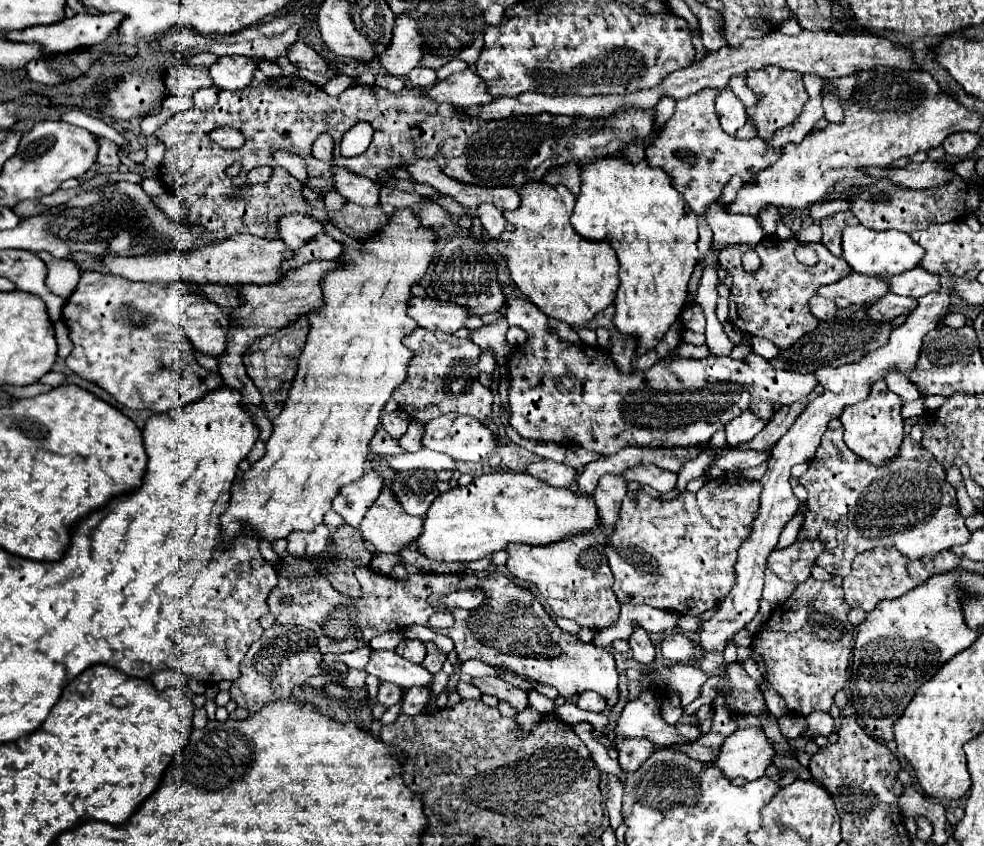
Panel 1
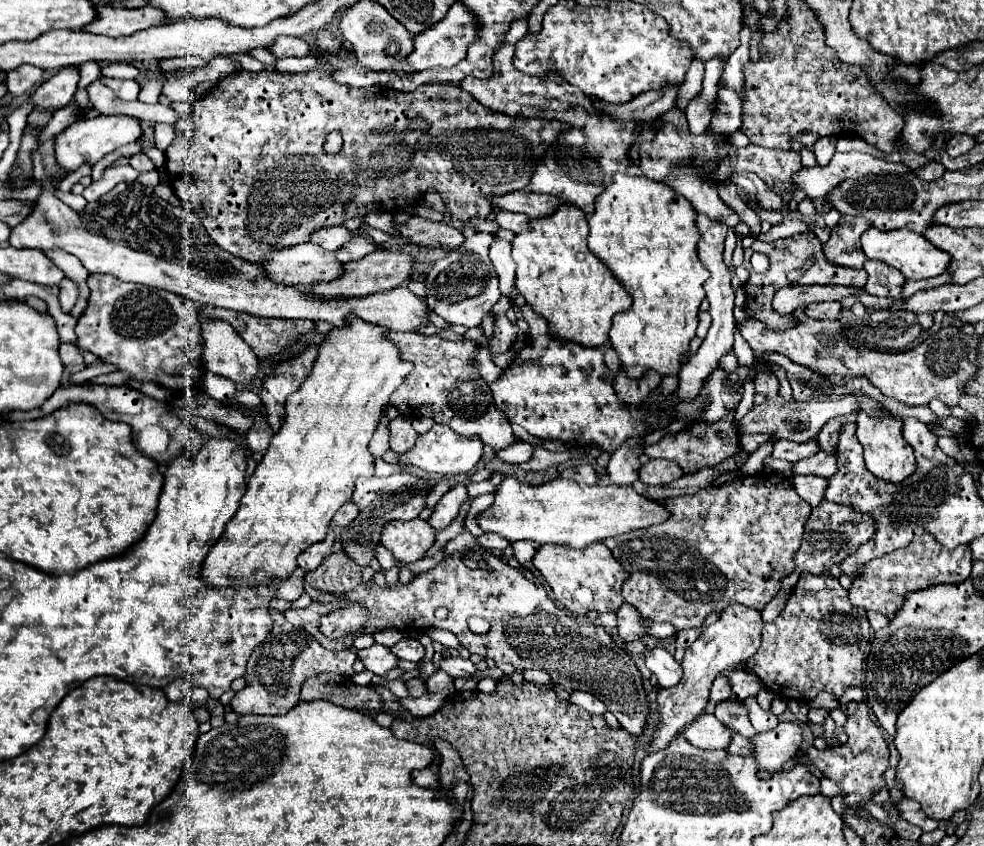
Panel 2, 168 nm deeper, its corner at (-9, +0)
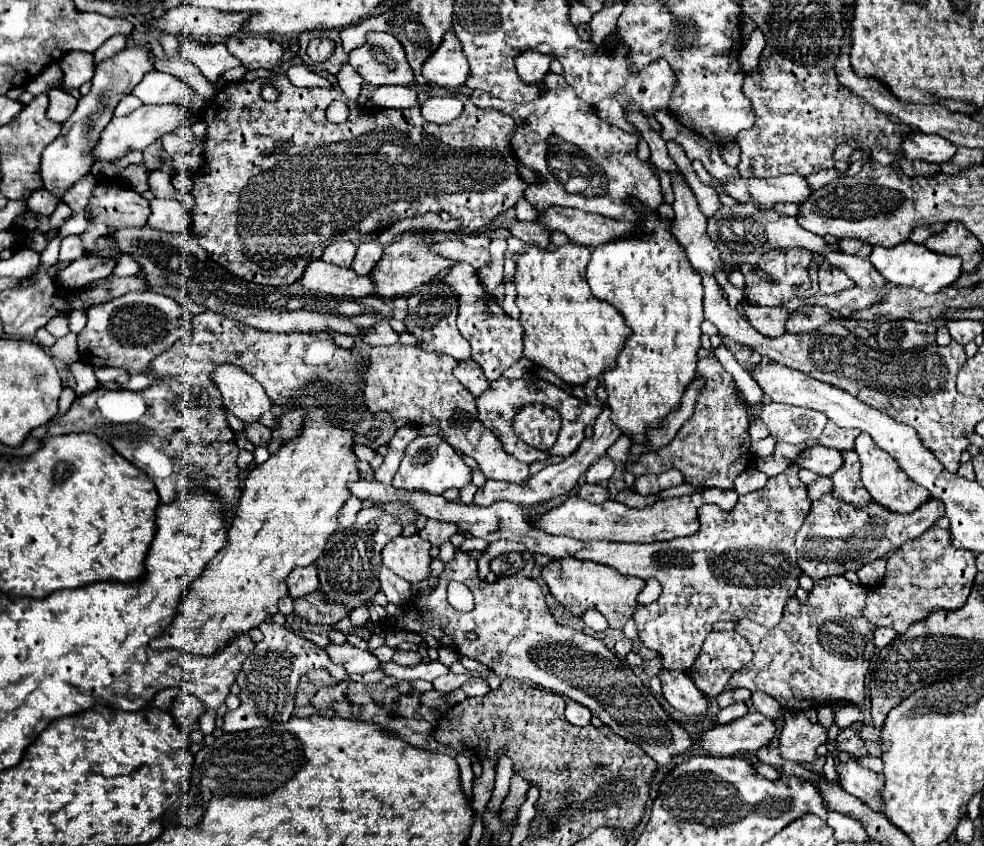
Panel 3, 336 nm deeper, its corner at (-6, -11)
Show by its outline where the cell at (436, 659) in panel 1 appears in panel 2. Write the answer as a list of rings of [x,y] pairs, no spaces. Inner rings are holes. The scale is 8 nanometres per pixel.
[[[423,634],[423,636],[419,638],[419,642],[423,644],[423,648],[425,648],[425,652],[427,652],[427,654],[425,654],[425,658],[423,658],[425,662],[427,662],[427,660],[431,660],[435,652],[441,652],[441,654],[447,654],[447,648],[445,648],[443,644],[439,644],[439,642],[431,640],[431,638],[427,636],[427,634]]]

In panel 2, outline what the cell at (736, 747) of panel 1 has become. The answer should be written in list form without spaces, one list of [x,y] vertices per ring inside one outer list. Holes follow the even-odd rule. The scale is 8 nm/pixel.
[[[779,722],[771,732],[751,738],[755,746],[755,760],[763,770],[777,772],[787,760],[791,760],[801,746],[803,730],[797,722]]]

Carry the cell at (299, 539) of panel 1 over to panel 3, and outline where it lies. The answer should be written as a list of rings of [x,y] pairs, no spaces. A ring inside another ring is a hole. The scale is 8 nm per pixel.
[[[308,565],[308,567],[296,567],[288,579],[288,593],[292,599],[296,597],[302,597],[302,595],[308,595],[312,591],[318,589],[318,569],[314,565]]]

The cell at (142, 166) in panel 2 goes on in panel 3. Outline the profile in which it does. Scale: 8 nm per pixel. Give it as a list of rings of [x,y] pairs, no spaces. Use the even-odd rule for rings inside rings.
[[[150,171],[148,173],[148,187],[150,191],[156,195],[156,197],[162,197],[162,199],[178,199],[178,201],[184,201],[186,203],[186,209],[192,209],[194,205],[194,199],[192,195],[186,195],[186,193],[178,193],[172,183],[170,183],[170,177],[168,173],[164,171]]]

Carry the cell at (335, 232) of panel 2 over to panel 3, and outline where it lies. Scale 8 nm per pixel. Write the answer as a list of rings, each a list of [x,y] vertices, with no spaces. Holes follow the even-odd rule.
[[[338,241],[338,243],[330,243],[324,249],[322,259],[326,263],[338,265],[338,267],[350,267],[354,255],[356,255],[356,245],[354,243],[350,243],[350,241]]]

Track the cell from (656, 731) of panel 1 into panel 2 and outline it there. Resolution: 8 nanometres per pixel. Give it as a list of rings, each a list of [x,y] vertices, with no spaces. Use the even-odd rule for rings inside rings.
[[[701,714],[693,724],[687,726],[685,738],[697,748],[721,750],[729,746],[733,734],[735,732],[721,724],[713,714]]]

